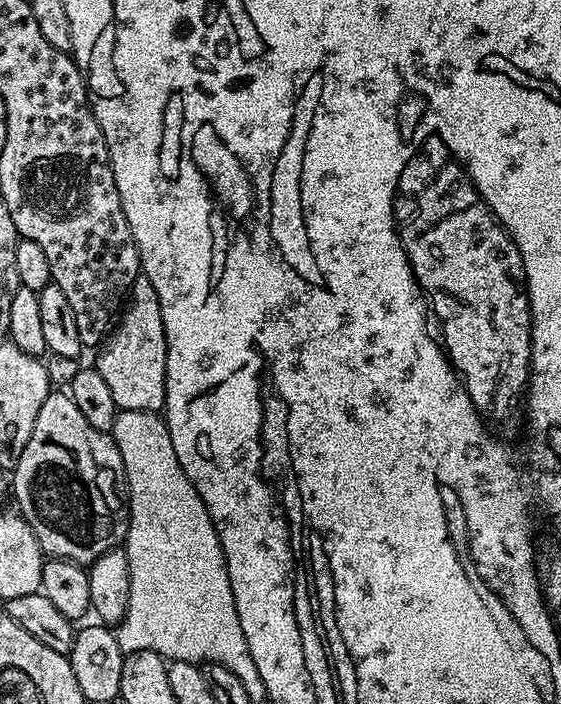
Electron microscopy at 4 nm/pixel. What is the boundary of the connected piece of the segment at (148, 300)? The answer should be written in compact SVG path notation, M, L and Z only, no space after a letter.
M137 276L130 289L130 299L110 339L103 345L104 353L94 360L94 367L102 374L117 409L154 413L163 409L168 377L168 330L162 322L159 297L154 294L154 286L150 286L150 278Z

